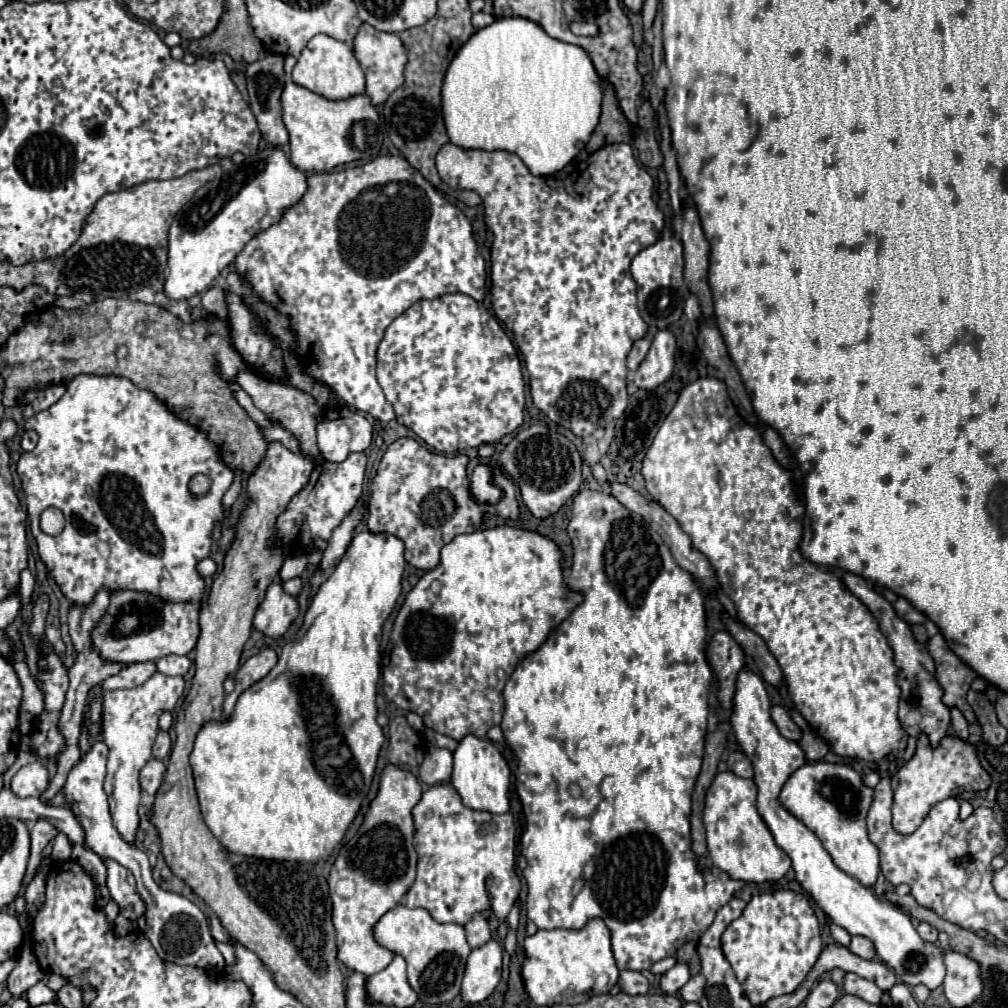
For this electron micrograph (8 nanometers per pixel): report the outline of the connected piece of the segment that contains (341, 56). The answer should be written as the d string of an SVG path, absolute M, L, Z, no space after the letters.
M316 35L308 41L302 55L298 57L298 63L294 65L292 79L296 85L302 85L330 101L340 101L364 93L364 73L352 53L352 47L326 35Z

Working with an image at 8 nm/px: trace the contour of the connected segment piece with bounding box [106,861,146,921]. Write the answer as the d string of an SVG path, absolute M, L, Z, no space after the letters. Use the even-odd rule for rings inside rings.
M106 861L108 867L108 889L110 899L118 903L120 915L124 915L130 921L136 921L146 913L146 905L136 889L134 875L128 869L122 869L116 861Z

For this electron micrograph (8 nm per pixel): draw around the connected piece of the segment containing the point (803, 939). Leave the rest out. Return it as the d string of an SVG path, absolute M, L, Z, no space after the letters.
M774 891L774 893L760 893L750 899L744 913L732 921L726 931L722 933L722 953L734 969L736 979L742 983L746 997L754 1007L764 1005L768 999L778 995L794 993L796 987L804 981L808 971L814 967L816 959L822 953L822 939L820 939L820 923L818 917L804 893L796 891Z

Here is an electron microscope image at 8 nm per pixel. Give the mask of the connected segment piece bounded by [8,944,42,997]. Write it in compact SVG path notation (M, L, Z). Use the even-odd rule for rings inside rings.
M25 944L18 955L18 965L8 977L8 989L14 997L22 997L32 985L36 985L42 979L42 971L36 965L31 944Z

